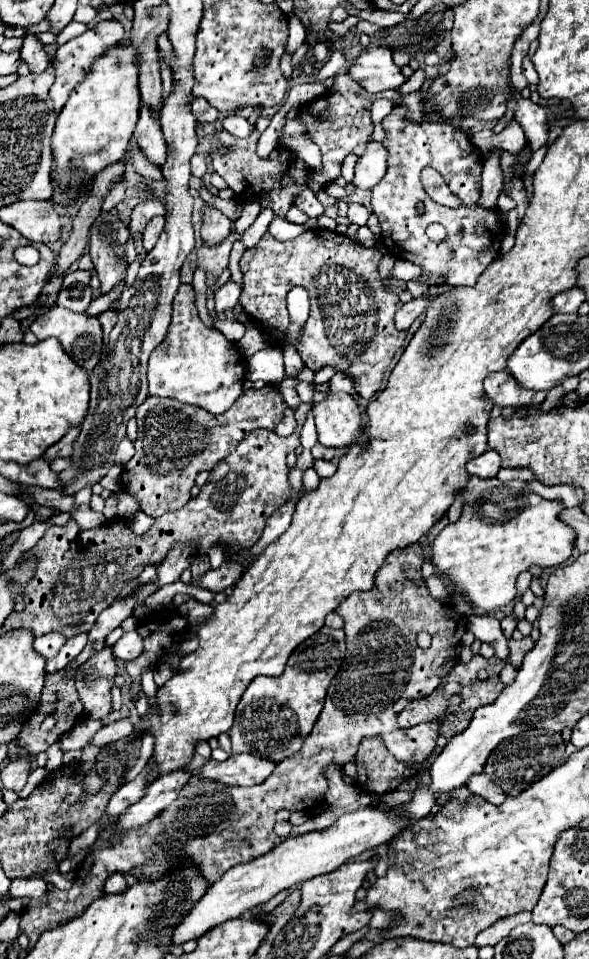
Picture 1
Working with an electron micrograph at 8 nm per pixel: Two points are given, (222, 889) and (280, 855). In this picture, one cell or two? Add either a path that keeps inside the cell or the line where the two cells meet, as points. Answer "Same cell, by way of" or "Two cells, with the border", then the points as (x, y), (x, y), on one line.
Same cell, by way of (232, 886)

